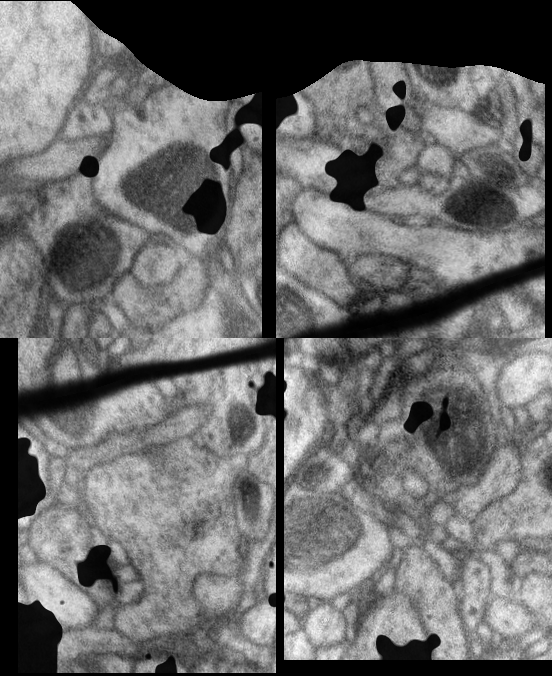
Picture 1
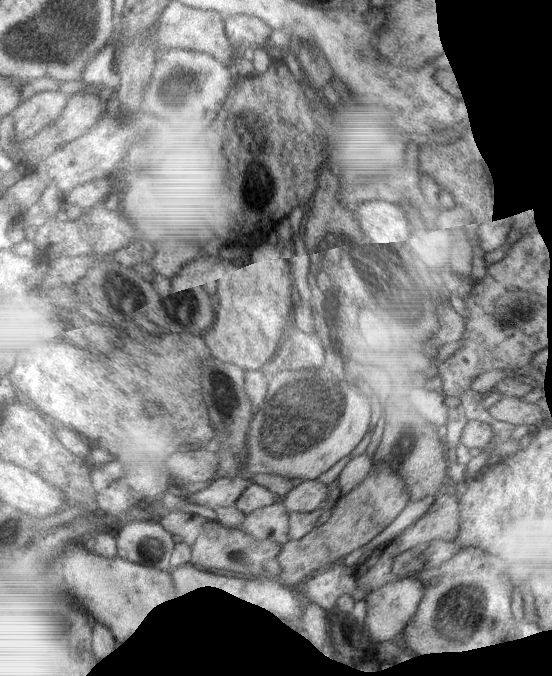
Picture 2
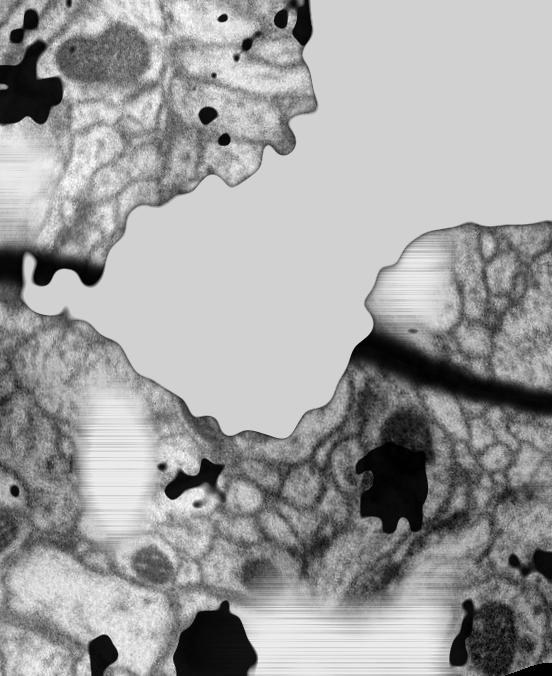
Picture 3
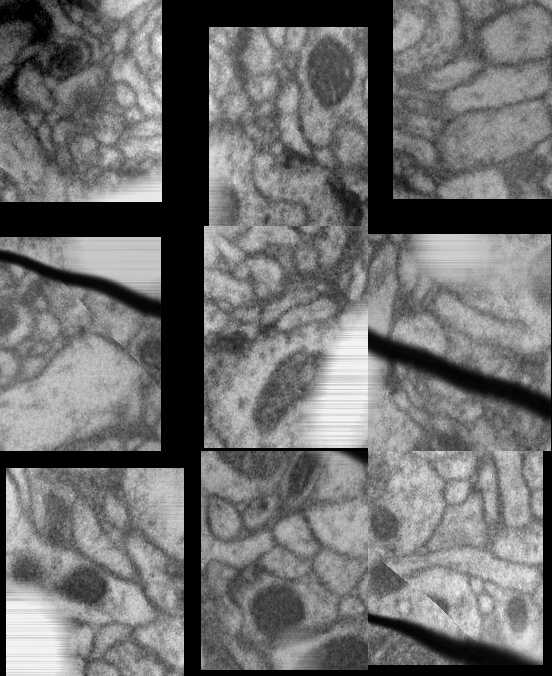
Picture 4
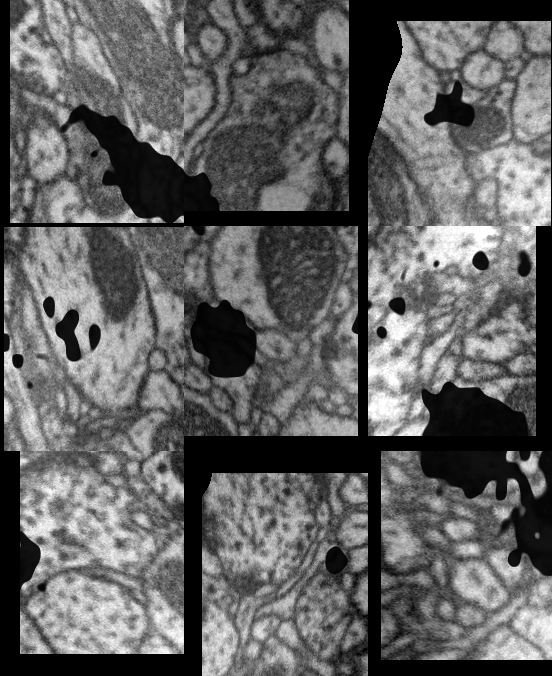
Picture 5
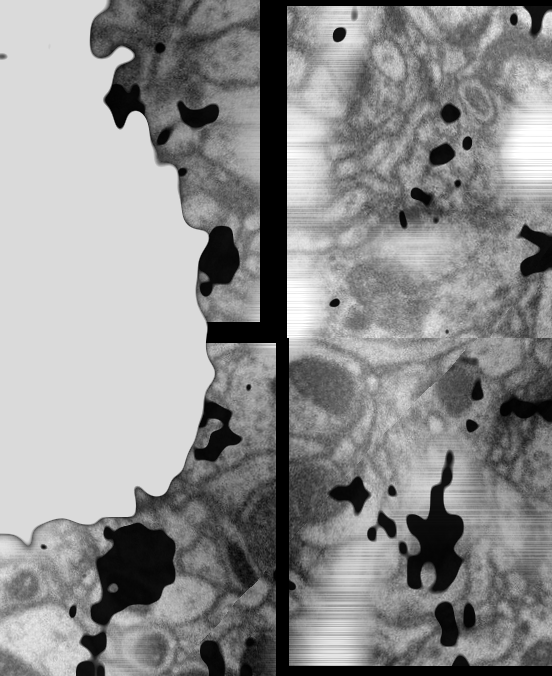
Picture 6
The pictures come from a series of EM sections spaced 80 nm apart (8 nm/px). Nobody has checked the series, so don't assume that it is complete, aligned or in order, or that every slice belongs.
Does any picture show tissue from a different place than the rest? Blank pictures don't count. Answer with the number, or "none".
5

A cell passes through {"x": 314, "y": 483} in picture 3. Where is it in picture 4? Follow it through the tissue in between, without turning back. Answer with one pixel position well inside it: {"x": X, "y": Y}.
{"x": 224, "y": 520}

